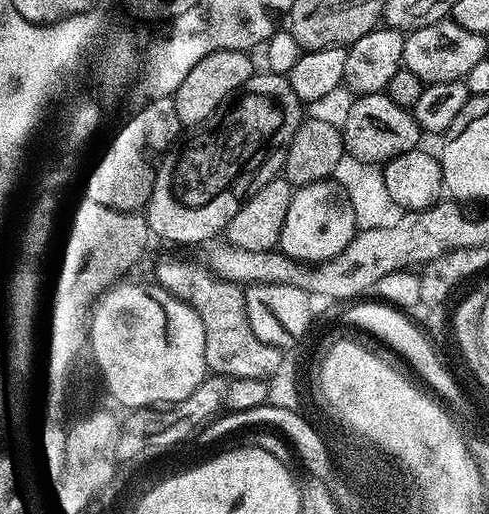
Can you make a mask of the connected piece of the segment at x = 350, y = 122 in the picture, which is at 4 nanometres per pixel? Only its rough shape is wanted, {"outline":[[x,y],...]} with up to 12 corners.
{"outline":[[364,94],[342,123],[346,149],[386,164],[420,145],[414,113]]}

